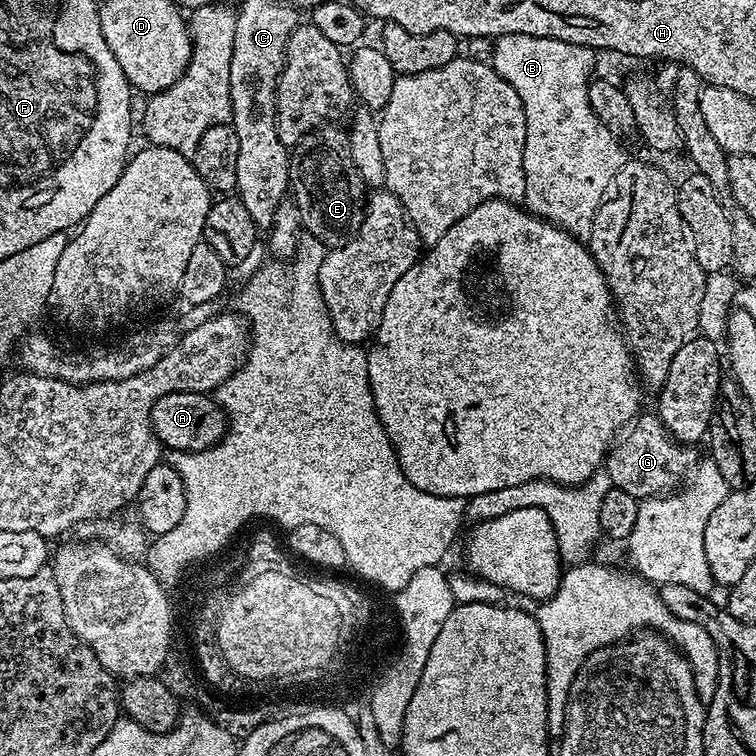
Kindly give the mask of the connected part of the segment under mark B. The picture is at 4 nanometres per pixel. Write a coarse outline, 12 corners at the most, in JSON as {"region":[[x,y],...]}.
{"region":[[495,37],[526,110],[522,204],[586,242],[626,162],[590,110],[597,53]]}

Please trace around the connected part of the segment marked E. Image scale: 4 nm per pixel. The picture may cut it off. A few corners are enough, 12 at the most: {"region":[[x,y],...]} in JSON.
{"region":[[321,126],[290,152],[300,223],[325,249],[364,221],[347,131]]}

